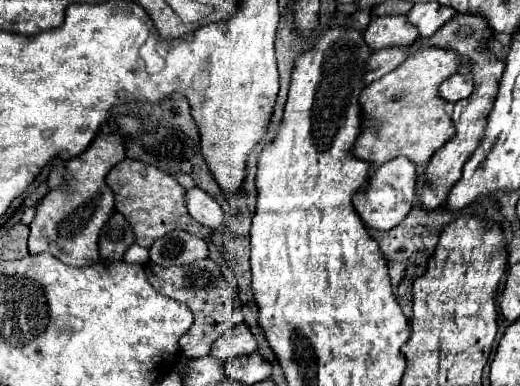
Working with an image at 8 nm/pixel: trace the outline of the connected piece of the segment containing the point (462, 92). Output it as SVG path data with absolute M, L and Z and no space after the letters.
M460 70L458 74L450 76L440 86L440 96L448 102L458 102L470 96L470 74L466 70Z

